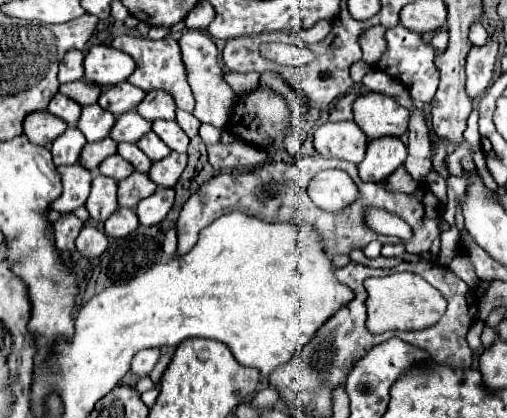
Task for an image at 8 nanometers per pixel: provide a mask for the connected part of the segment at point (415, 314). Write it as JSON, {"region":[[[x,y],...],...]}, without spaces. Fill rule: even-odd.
{"region":[[[410,272],[366,278],[364,288],[368,292],[366,330],[370,330],[370,334],[384,334],[388,330],[424,330],[434,326],[446,310],[446,298],[442,298],[442,294],[424,278]]]}

